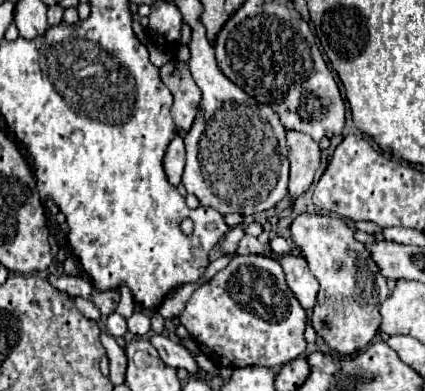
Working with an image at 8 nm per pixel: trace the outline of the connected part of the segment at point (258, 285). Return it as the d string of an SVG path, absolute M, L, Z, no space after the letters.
M264 254L234 256L224 270L192 294L180 314L180 324L218 366L276 368L306 350L306 310L288 288L280 262Z

